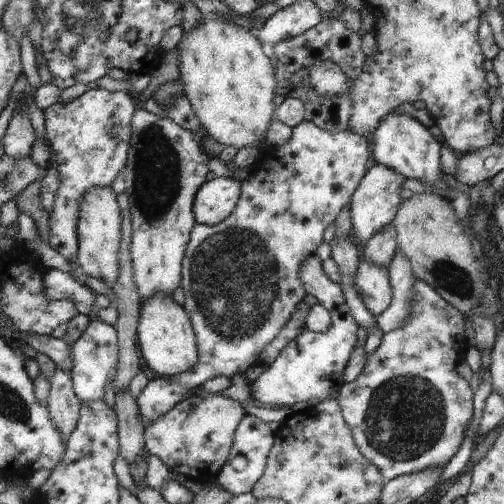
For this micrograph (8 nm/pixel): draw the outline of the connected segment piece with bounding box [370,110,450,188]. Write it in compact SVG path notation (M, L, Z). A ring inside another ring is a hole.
M396 110L388 113L378 122L378 128L373 132L370 141L373 143L372 156L378 164L388 165L388 168L404 175L405 179L416 178L429 182L436 188L450 187L442 181L440 175L440 171L444 171L440 164L440 149L444 143L412 116Z

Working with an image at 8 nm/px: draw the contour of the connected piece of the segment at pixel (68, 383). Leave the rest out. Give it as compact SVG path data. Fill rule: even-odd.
M60 368L52 382L49 411L68 445L79 427L83 400L77 395L73 376Z

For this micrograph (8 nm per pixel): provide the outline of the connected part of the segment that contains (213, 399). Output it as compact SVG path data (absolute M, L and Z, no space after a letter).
M209 393L207 396L201 397L192 394L160 420L144 423L146 426L146 432L144 432L146 448L150 454L163 458L170 470L175 473L183 474L189 480L210 484L214 482L220 469L224 466L233 445L235 430L245 416L246 412L243 406L230 397L225 397L220 393Z

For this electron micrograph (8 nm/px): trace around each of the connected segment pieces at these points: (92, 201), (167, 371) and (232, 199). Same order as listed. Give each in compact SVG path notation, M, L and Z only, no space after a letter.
M96 187L88 191L79 211L80 252L77 262L79 270L104 280L110 287L121 277L121 246L123 243L124 213L119 196L112 187Z
M159 292L142 304L139 324L139 345L145 364L162 377L191 371L200 362L199 337L185 305L180 305L170 293Z
M214 176L200 187L195 206L198 222L209 227L222 223L238 206L241 194L239 179Z

